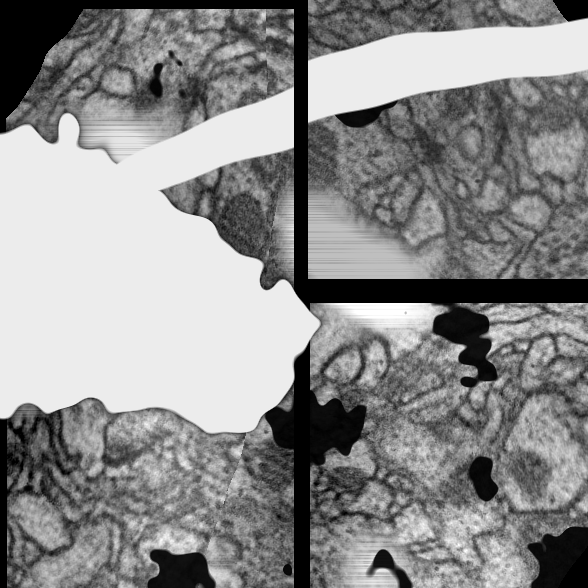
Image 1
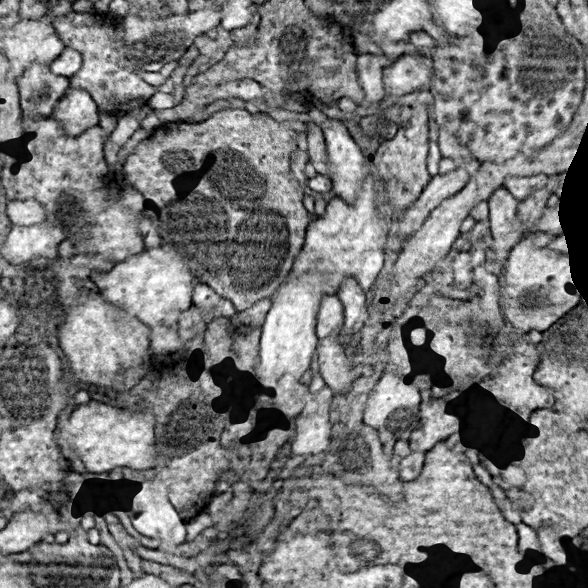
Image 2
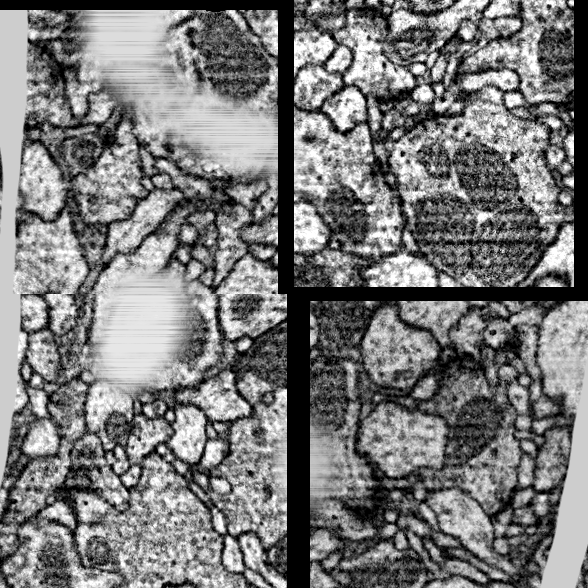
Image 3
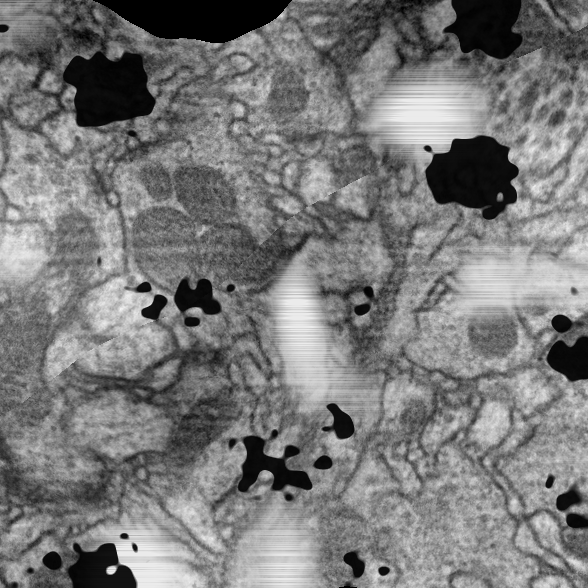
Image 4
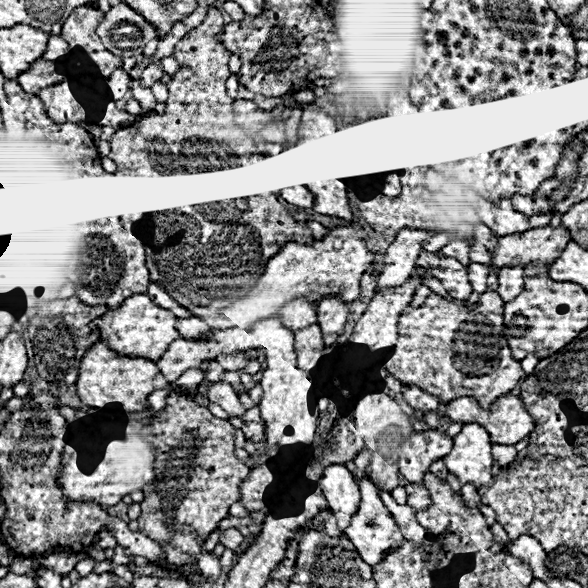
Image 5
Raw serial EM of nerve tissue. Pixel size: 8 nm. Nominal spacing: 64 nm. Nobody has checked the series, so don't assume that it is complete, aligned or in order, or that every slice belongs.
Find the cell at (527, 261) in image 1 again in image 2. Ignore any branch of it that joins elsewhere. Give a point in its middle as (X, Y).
(449, 148)

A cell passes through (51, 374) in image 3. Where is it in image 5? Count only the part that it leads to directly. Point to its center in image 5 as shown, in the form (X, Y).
(309, 342)

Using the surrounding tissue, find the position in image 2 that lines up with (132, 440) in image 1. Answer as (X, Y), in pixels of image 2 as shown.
(198, 494)

